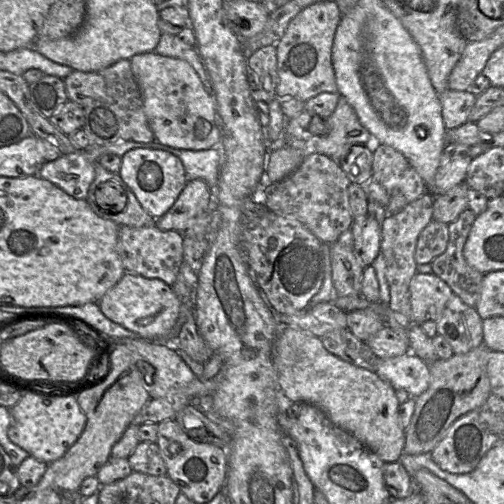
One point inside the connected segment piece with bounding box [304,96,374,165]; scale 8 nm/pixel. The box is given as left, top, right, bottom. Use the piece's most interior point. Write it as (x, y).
(344, 128)

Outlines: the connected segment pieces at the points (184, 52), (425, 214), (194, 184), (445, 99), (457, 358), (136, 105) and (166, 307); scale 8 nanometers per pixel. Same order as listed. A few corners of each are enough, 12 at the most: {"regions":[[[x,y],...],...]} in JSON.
{"regions":[[[162,33],[153,51],[187,61],[206,90],[213,93],[208,72],[195,46]],[[427,192],[381,224],[389,308],[412,324],[415,251],[433,220]],[[189,181],[168,212],[161,231],[183,233],[207,210],[210,189]],[[447,89],[439,93],[447,130],[467,121],[477,96]],[[490,351],[429,364],[404,454],[431,453],[491,394]],[[130,60],[64,78],[92,145],[151,143]],[[126,272],[98,301],[150,341],[177,341],[181,301],[160,279]]]}

